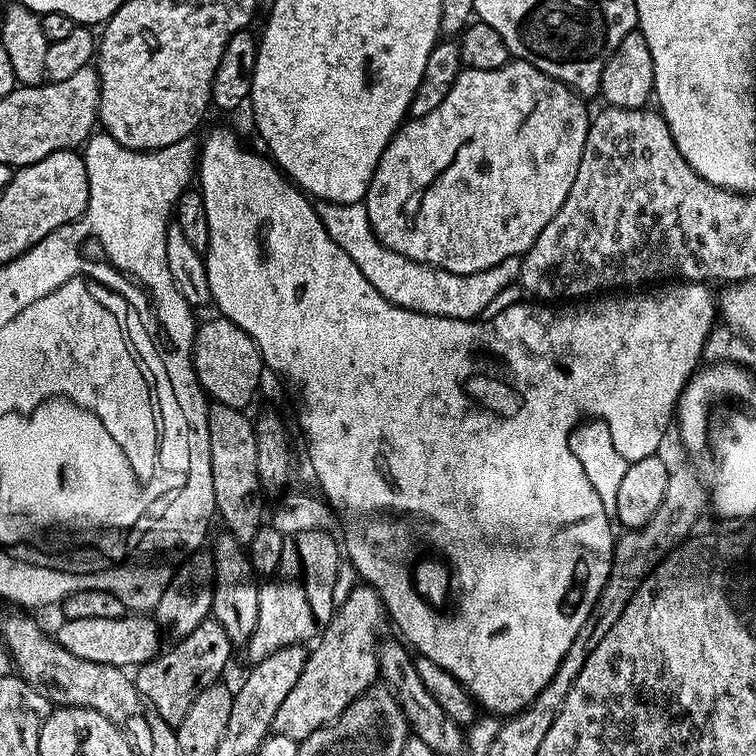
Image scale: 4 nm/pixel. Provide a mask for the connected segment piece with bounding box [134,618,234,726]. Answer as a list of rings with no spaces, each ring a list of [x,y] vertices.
[[[206,619],[193,632],[179,637],[175,641],[176,645],[167,652],[161,651],[153,660],[147,660],[144,664],[139,665],[135,669],[134,679],[136,681],[136,689],[141,692],[144,699],[151,704],[160,717],[167,724],[177,725],[182,722],[182,718],[186,718],[190,706],[194,706],[194,698],[198,698],[198,694],[206,686],[217,683],[221,679],[220,676],[224,672],[224,667],[228,664],[228,659],[231,658],[234,652],[234,646],[230,642],[230,638],[226,638],[226,630],[222,630],[222,626],[214,619]]]

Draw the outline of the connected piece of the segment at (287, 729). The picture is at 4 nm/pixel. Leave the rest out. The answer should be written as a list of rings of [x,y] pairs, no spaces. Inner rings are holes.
[[[359,587],[345,600],[343,597],[339,601],[338,611],[318,637],[317,648],[309,651],[302,675],[298,682],[294,682],[294,690],[286,694],[286,702],[282,702],[282,706],[278,706],[278,714],[274,714],[272,732],[275,735],[294,738],[298,742],[306,739],[314,734],[314,730],[333,724],[354,698],[377,683],[380,670],[376,631],[386,613],[382,598],[373,588]]]

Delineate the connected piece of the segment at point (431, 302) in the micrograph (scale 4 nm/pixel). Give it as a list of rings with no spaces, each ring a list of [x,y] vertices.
[[[359,204],[319,205],[320,221],[326,226],[326,234],[354,261],[354,266],[362,270],[366,282],[382,294],[394,306],[414,310],[431,316],[445,316],[455,320],[470,320],[483,317],[488,307],[500,296],[503,288],[515,285],[520,278],[521,257],[511,256],[501,264],[490,266],[485,272],[474,274],[454,274],[441,268],[431,268],[429,264],[419,264],[378,242],[374,230],[370,226],[370,218],[366,206]]]

